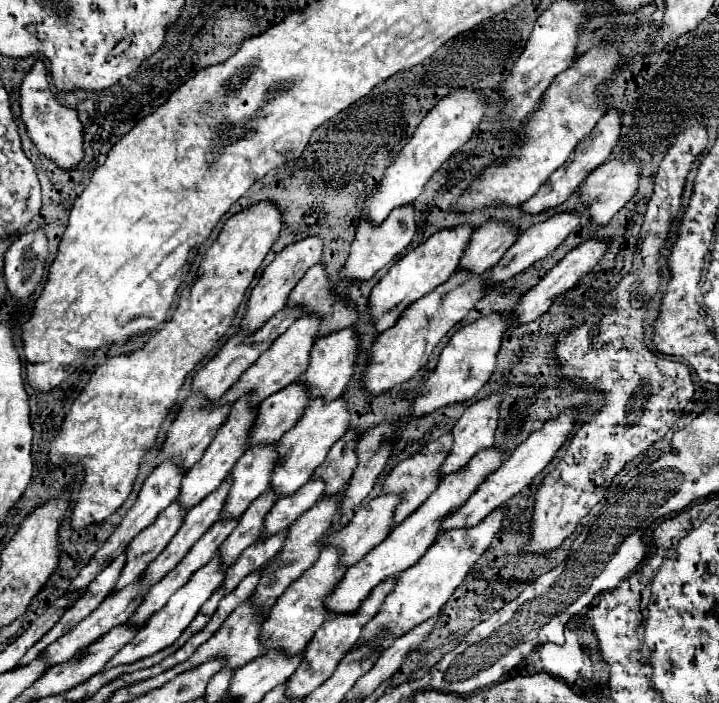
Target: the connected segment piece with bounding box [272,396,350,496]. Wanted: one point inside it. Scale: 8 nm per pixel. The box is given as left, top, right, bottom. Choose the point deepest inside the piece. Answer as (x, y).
(301, 449)

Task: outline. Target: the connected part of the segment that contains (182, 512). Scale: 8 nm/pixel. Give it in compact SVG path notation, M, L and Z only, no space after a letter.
M170 504L170 508L162 510L154 524L144 528L128 546L128 560L126 566L114 586L114 590L120 590L128 584L132 584L146 568L148 564L168 546L168 542L174 538L178 528L182 526L182 518L186 516L186 508L178 504Z

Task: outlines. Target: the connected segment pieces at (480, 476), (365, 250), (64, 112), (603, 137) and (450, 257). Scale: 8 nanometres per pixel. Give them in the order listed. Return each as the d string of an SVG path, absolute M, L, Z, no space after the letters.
M492 446L492 448L486 448L486 452L478 452L478 456L474 456L474 460L470 460L470 464L462 468L458 476L444 476L440 480L440 486L416 512L412 512L406 520L402 520L402 524L394 526L394 532L390 532L390 536L382 544L372 548L372 552L368 552L366 558L362 558L358 564L346 570L344 578L338 582L334 592L326 598L326 608L332 612L342 612L342 614L354 612L362 604L362 600L372 592L374 586L378 586L382 580L390 576L398 576L398 572L404 572L406 568L410 568L410 564L416 564L418 558L422 558L424 552L430 548L430 544L434 544L434 540L438 538L442 530L442 520L446 520L450 512L458 510L470 498L470 494L474 494L474 490L502 462L504 462L504 450Z
M406 204L406 208L394 208L394 212L390 212L390 216L378 226L374 228L374 224L370 224L370 220L366 220L366 224L358 224L354 242L352 242L352 250L350 250L350 258L344 266L344 276L350 280L370 280L380 268L384 268L394 256L398 256L414 238L416 234L416 214L414 214L414 206Z
M38 60L30 72L26 74L20 86L20 106L22 106L22 120L28 128L32 142L36 144L38 152L46 158L54 160L60 168L70 170L74 168L84 152L82 152L82 124L78 120L78 112L70 106L62 106L58 96L50 90L48 82L48 68L42 60Z
M612 108L612 110L608 110L608 112L604 114L604 118L594 126L594 130L590 132L590 136L586 136L586 138L574 148L570 160L566 160L558 170L554 170L554 172L550 174L550 178L542 184L542 188L540 188L530 200L526 200L526 202L522 204L522 208L524 208L526 212L536 214L536 212L542 212L542 210L548 210L548 208L554 208L554 206L562 204L562 202L584 182L584 178L586 178L594 168L598 168L602 162L606 162L606 160L610 158L614 146L616 146L618 140L620 140L620 134L622 134L622 112L618 112L618 108Z
M460 224L450 230L440 230L432 234L420 246L410 250L408 254L404 254L388 270L388 274L372 288L372 294L370 294L370 312L380 332L390 328L406 306L410 306L414 300L422 298L426 292L434 290L438 284L450 278L450 274L460 266L460 256L464 256L474 230L476 230L474 226L466 226L466 224Z

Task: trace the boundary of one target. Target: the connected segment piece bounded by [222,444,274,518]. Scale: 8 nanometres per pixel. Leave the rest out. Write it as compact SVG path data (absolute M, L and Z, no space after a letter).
M260 444L244 452L230 476L234 480L222 516L242 516L252 500L270 488L270 472L274 468L274 446Z

